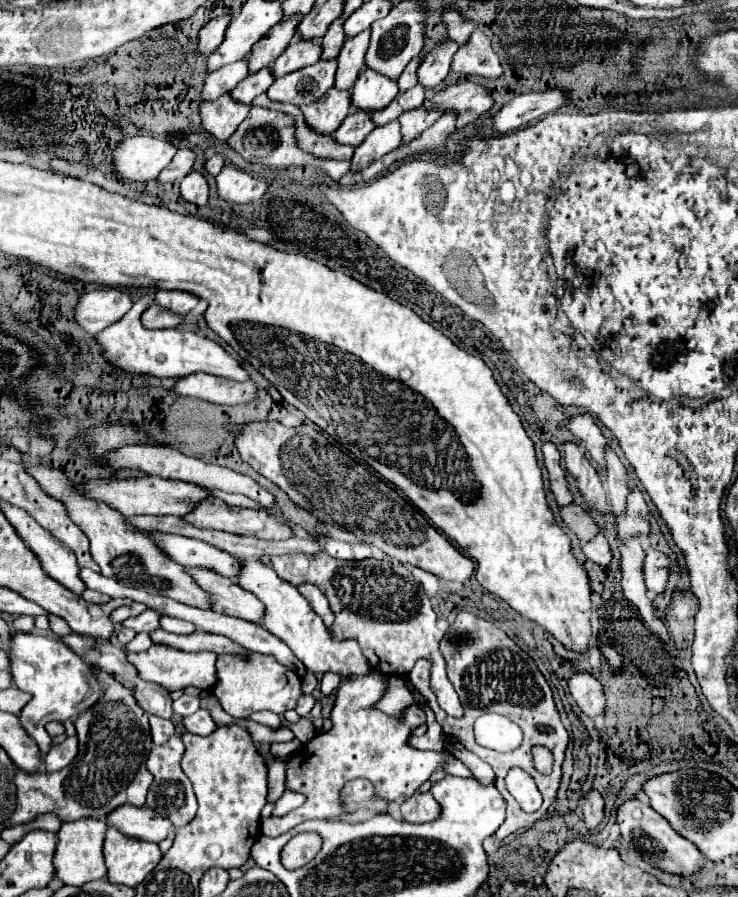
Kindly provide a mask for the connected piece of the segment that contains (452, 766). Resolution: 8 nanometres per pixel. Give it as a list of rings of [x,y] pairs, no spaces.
[[[455,758],[449,762],[449,766],[445,766],[445,772],[447,772],[447,774],[453,774],[453,776],[463,776],[463,778],[469,776],[469,778],[473,778],[471,770],[469,770],[463,762],[459,762],[459,760],[455,760]]]

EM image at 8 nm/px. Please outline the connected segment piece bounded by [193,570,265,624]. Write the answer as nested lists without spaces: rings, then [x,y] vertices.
[[[193,570],[193,574],[197,574],[197,582],[201,582],[201,586],[213,594],[215,612],[261,624],[265,606],[237,582],[229,582],[229,578],[221,578],[219,574],[209,574],[209,570]]]

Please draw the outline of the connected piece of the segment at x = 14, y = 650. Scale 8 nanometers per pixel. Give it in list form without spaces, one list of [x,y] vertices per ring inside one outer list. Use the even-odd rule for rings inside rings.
[[[11,630],[11,640],[5,646],[5,652],[9,654],[9,660],[11,660],[9,666],[11,666],[15,688],[23,692],[31,692],[33,696],[31,702],[19,712],[19,722],[39,746],[41,755],[45,756],[51,747],[52,738],[41,726],[46,721],[65,722],[69,718],[75,718],[81,710],[87,710],[89,706],[93,706],[101,698],[105,688],[95,678],[89,664],[85,664],[81,656],[77,656],[67,644],[63,644],[55,636]]]

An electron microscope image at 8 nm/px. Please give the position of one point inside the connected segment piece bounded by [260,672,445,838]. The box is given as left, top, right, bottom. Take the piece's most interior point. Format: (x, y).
(363, 743)

